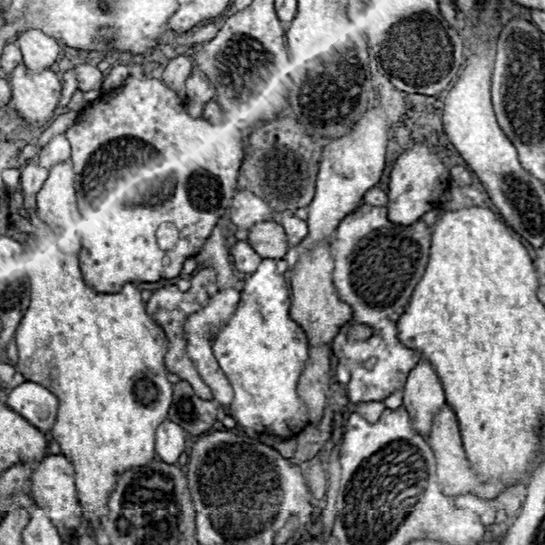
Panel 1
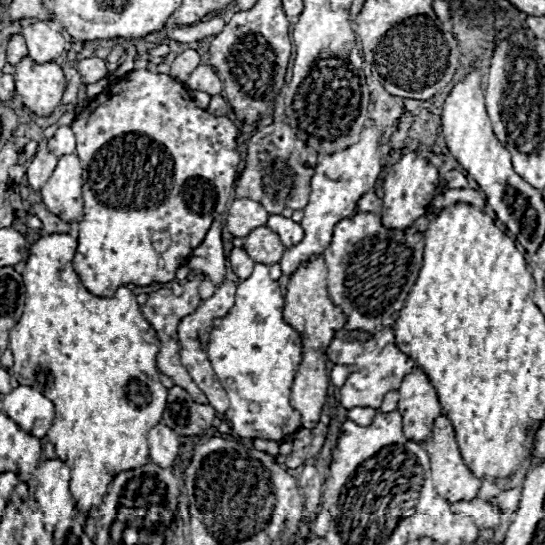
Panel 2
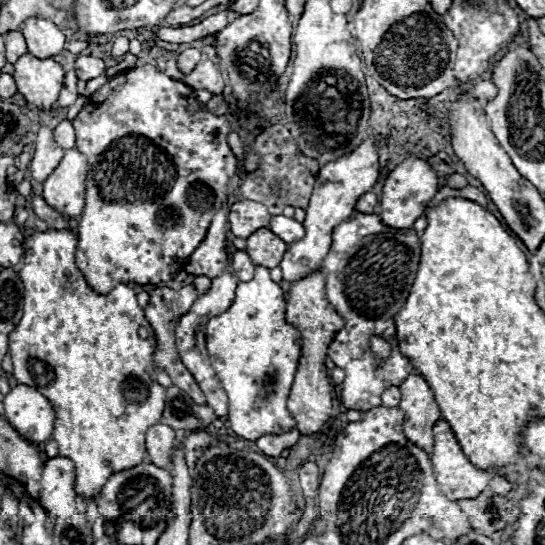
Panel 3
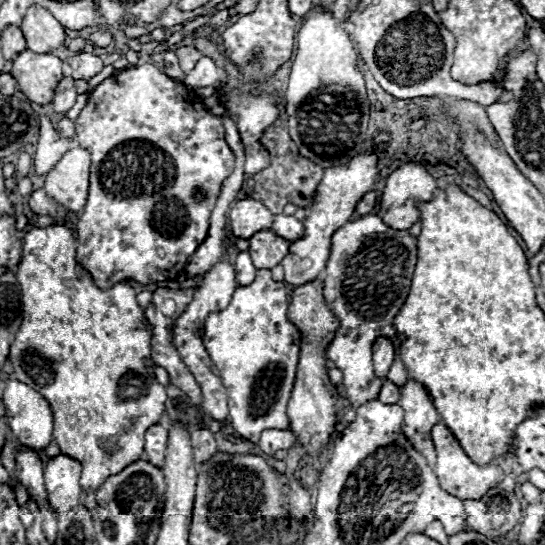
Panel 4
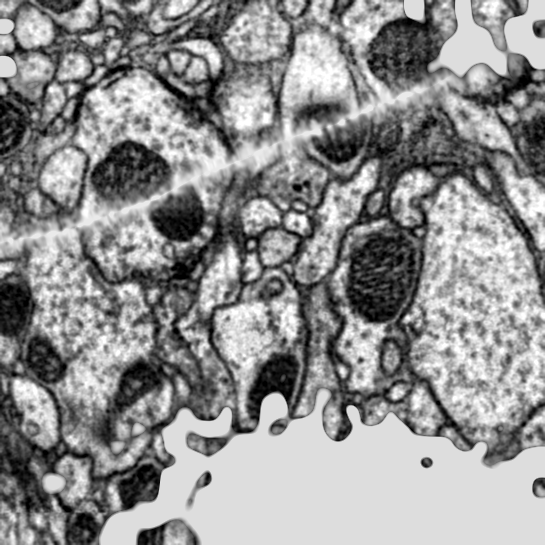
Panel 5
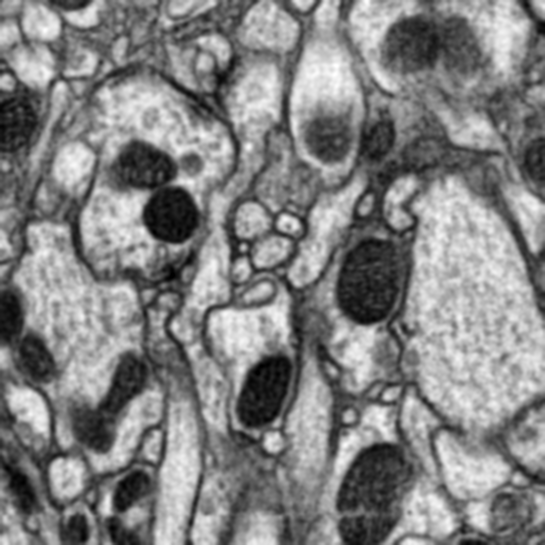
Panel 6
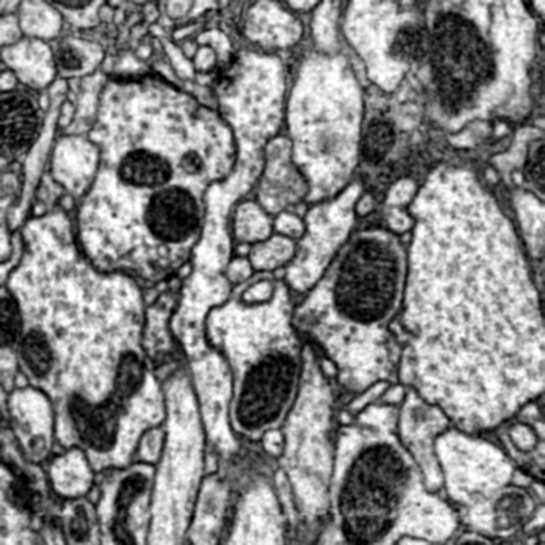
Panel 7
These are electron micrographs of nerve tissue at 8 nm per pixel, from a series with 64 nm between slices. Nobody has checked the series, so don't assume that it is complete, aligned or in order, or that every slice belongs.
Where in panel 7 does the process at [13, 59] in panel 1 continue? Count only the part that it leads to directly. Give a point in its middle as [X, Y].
[7, 31]

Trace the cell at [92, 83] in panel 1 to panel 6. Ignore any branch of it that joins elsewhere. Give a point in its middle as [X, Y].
[77, 62]

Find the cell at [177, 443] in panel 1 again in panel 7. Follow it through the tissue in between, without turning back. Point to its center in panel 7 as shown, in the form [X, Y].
[151, 449]

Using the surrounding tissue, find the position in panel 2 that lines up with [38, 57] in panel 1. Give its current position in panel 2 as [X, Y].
[44, 52]

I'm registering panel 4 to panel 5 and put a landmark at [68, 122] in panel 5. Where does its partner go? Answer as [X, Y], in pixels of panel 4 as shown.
[76, 120]

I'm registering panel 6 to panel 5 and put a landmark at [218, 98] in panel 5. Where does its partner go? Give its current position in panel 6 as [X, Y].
[226, 96]

